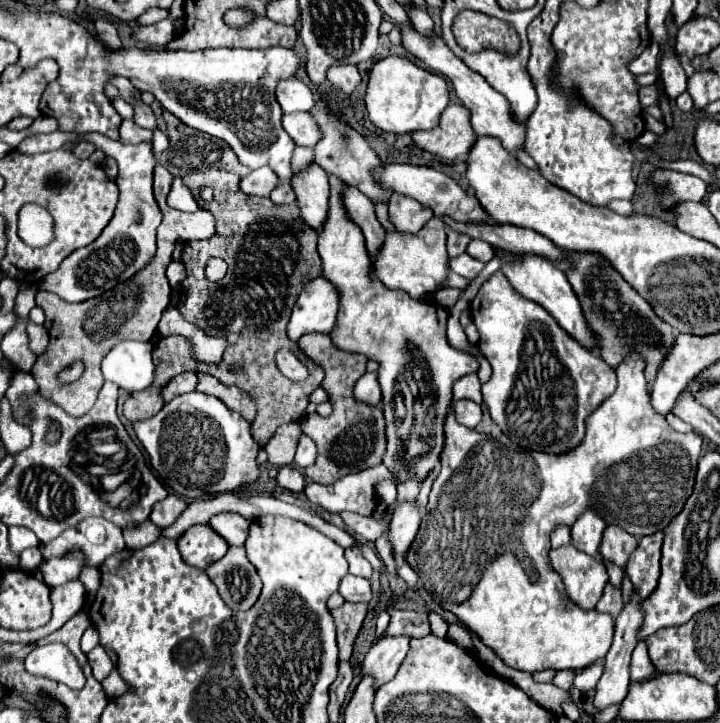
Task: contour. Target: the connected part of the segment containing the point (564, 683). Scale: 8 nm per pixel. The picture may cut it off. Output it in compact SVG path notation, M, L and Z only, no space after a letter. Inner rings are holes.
M561 670L556 673L552 683L565 691L569 691L573 685L574 676L575 673L572 670Z

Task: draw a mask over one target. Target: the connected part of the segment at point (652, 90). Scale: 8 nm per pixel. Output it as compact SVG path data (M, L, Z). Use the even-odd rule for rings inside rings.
M648 85L648 87L642 87L640 89L640 103L644 107L650 107L650 105L660 105L660 91L656 85Z

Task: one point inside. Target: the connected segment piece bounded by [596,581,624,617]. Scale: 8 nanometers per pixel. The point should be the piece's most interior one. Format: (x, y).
(611, 601)

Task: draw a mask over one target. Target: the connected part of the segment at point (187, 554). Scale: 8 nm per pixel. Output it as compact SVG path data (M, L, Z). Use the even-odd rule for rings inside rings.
M194 525L180 539L178 549L182 559L198 569L206 569L214 561L222 559L228 551L228 543L210 525Z

